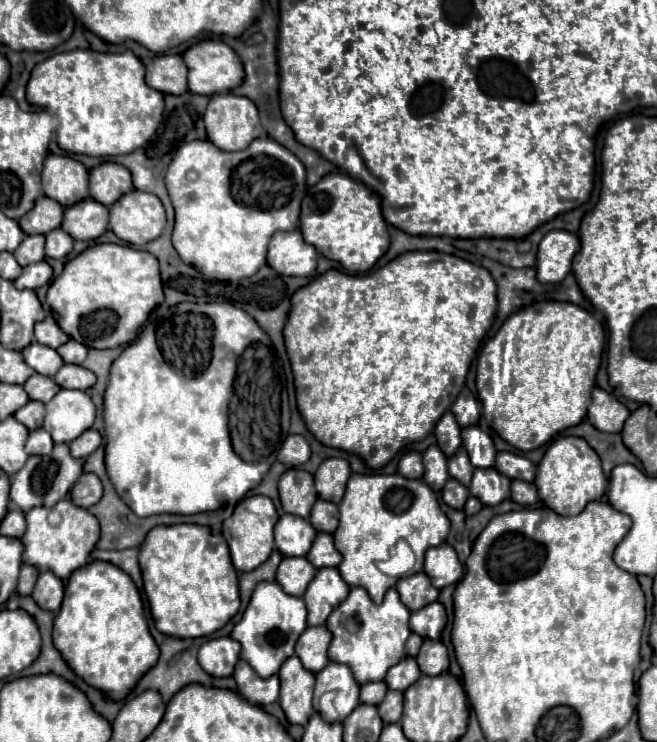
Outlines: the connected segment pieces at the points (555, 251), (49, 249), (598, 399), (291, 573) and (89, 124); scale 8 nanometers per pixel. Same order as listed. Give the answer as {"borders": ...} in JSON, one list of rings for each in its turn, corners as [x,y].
{"borders":[[[[549,231],[537,249],[539,283],[561,283],[571,271],[571,261],[579,251],[579,237],[569,231]]],[[[55,229],[55,231],[47,233],[45,237],[47,237],[47,243],[45,243],[45,255],[47,257],[63,259],[63,257],[67,257],[71,253],[73,239],[63,229]]],[[[595,387],[593,389],[593,401],[589,405],[587,421],[605,433],[619,433],[623,429],[623,423],[629,417],[629,409],[619,403],[611,393]]],[[[283,557],[279,569],[277,569],[277,583],[287,591],[289,595],[301,597],[315,577],[315,567],[307,563],[305,557]]],[[[73,49],[57,53],[37,63],[27,83],[27,103],[43,107],[57,119],[57,143],[63,151],[91,157],[127,155],[135,149],[145,147],[155,139],[165,109],[163,93],[151,89],[145,83],[145,67],[133,55],[133,51],[97,53],[91,49]]]]}

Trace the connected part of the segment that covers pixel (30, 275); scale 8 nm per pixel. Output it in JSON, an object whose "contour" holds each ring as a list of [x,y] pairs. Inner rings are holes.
{"contour":[[[39,261],[39,263],[31,263],[27,267],[23,267],[23,273],[19,275],[19,279],[15,279],[15,287],[17,289],[39,289],[43,285],[47,285],[53,277],[53,269],[47,261]]]}

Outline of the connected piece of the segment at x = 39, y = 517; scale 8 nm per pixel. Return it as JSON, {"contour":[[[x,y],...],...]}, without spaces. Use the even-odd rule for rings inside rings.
{"contour":[[[61,499],[53,509],[49,507],[33,507],[25,513],[27,519],[27,531],[21,537],[25,545],[23,563],[33,565],[39,571],[55,571],[59,579],[69,579],[69,575],[89,563],[89,555],[95,549],[95,543],[99,541],[99,521],[83,507],[75,507],[75,503]],[[51,511],[57,511],[61,515],[59,525],[49,525],[47,515]]]}

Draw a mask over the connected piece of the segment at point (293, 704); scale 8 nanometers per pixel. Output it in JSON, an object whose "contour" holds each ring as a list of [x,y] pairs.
{"contour":[[[289,657],[281,669],[281,693],[279,693],[279,705],[285,711],[289,723],[293,725],[307,725],[307,719],[313,715],[313,687],[315,687],[315,675],[307,671],[299,657]]]}

